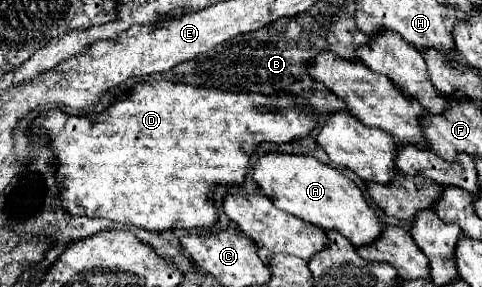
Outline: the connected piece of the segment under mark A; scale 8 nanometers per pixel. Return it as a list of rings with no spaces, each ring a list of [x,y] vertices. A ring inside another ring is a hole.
[[[289,154],[261,156],[255,166],[255,182],[261,188],[261,192],[275,202],[279,210],[297,216],[309,224],[315,224],[323,230],[337,230],[355,248],[369,246],[369,242],[381,238],[383,224],[365,202],[359,186],[341,170],[321,164],[311,156]]]

